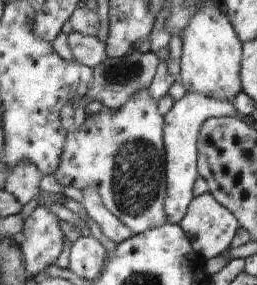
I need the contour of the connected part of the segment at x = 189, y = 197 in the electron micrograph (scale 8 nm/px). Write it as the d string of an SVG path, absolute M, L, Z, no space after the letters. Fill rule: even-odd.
M187 91L181 100L175 101L171 111L164 117L164 120L169 120L169 132L164 132L164 144L169 144L169 200L165 200L165 208L169 208L170 224L181 224L189 206L195 200L194 188L200 178L198 170L200 130L209 119L216 116L241 118L232 102Z

